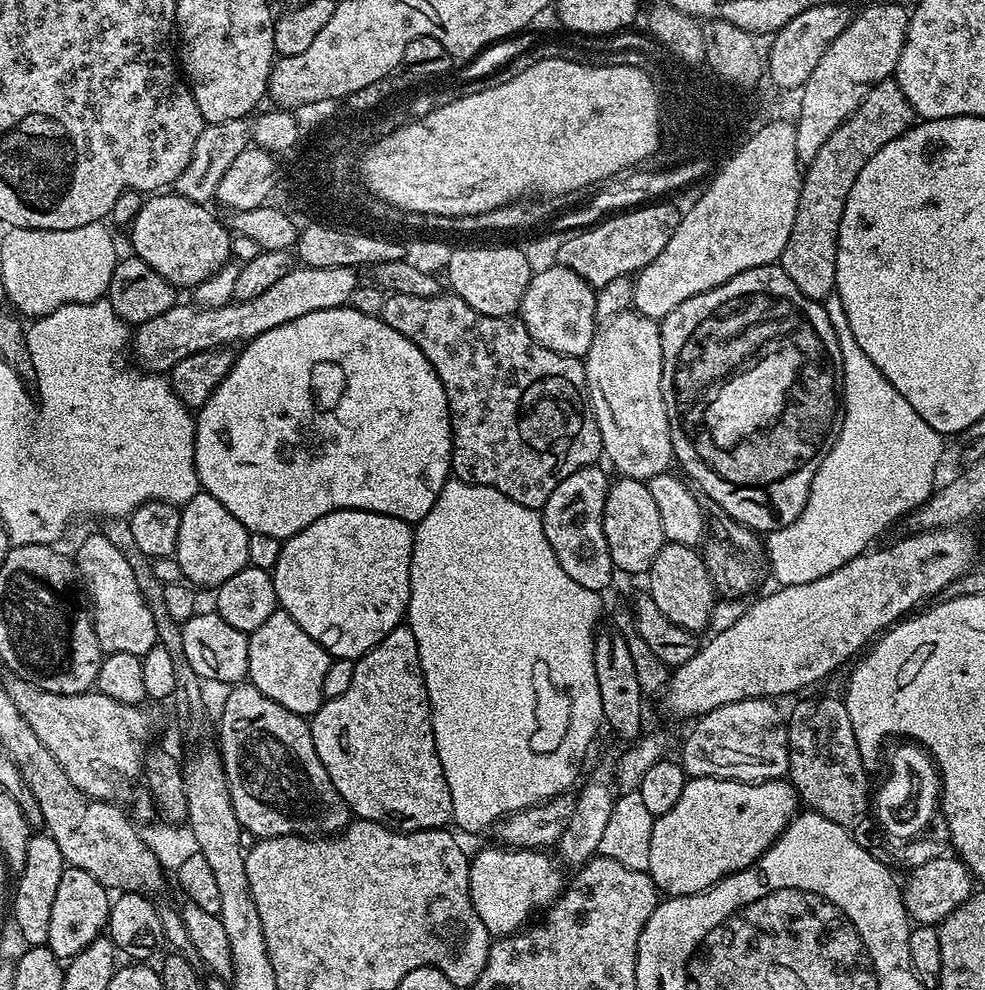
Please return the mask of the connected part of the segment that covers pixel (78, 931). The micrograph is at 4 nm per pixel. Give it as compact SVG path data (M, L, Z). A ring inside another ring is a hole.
M65 867L58 890L54 893L54 906L50 909L50 934L47 948L62 962L78 955L90 942L101 939L108 927L109 889L105 888L82 869Z

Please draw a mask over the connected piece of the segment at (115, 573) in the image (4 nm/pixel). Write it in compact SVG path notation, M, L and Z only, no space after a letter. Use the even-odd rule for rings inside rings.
M101 534L88 536L80 544L80 553L74 556L78 565L78 576L88 587L92 618L96 621L96 633L101 653L125 652L145 656L157 644L154 620L150 608L139 593L137 579L131 566L107 538Z

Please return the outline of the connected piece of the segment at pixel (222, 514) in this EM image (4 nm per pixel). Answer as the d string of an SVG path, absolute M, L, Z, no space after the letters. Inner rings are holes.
M203 490L196 492L180 508L178 522L178 542L174 553L178 566L181 567L183 579L189 585L201 584L204 588L215 590L226 578L234 578L238 570L249 567L248 529L218 502L210 493Z

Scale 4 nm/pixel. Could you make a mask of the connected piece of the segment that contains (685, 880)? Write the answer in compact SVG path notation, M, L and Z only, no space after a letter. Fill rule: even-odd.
M716 776L689 779L677 804L666 814L655 817L650 837L647 873L665 897L693 896L713 888L727 876L756 863L768 847L786 830L798 812L798 795L787 779L763 780L761 784L743 784L741 780L719 780Z

